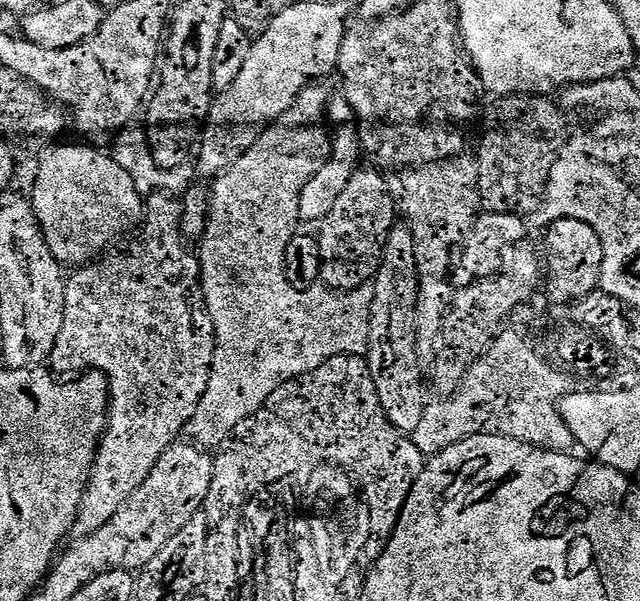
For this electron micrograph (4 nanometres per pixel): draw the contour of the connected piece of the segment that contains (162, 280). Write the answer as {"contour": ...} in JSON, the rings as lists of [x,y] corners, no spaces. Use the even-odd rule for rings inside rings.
{"contour":[[[160,190],[154,192],[145,200],[145,218],[144,222],[141,224],[140,230],[137,232],[138,240],[131,245],[127,251],[122,251],[114,260],[106,259],[107,257],[99,258],[97,261],[89,262],[81,269],[75,270],[73,274],[67,278],[66,281],[66,300],[64,301],[64,325],[60,329],[60,337],[58,338],[58,345],[56,348],[56,360],[63,367],[63,372],[66,373],[81,373],[87,369],[93,369],[95,371],[101,371],[103,375],[106,376],[106,379],[110,383],[110,410],[108,412],[108,426],[105,434],[102,435],[102,444],[98,446],[98,452],[94,458],[94,468],[90,474],[90,480],[86,486],[86,492],[84,497],[80,501],[80,509],[78,510],[78,516],[74,522],[73,534],[75,536],[81,537],[83,535],[91,535],[96,533],[96,529],[100,529],[104,525],[108,525],[112,521],[112,517],[119,509],[124,505],[124,501],[128,501],[128,497],[132,493],[136,493],[136,489],[140,489],[140,485],[144,485],[144,481],[148,477],[148,473],[152,473],[152,469],[156,465],[156,461],[160,461],[160,457],[163,453],[167,451],[173,443],[179,442],[180,436],[185,432],[186,425],[189,423],[190,418],[196,413],[196,405],[200,405],[200,397],[204,397],[204,389],[208,389],[208,381],[210,380],[210,374],[212,373],[212,365],[214,364],[214,322],[212,317],[208,313],[206,308],[206,298],[204,297],[204,289],[202,288],[202,266],[198,264],[198,256],[193,250],[189,251],[186,248],[186,242],[188,242],[187,236],[182,230],[182,213],[184,210],[184,203],[181,198],[175,197],[173,194],[167,193],[165,190]]]}

